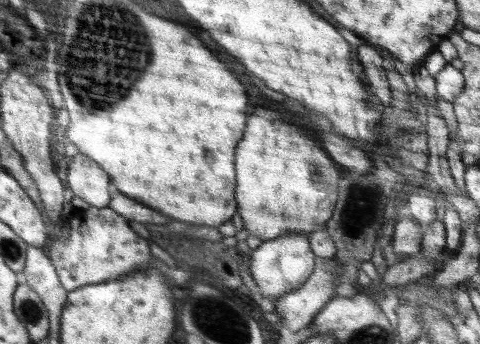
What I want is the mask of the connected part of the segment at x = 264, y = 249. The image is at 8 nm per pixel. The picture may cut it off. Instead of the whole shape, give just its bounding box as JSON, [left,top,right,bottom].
[250,233,316,301]

